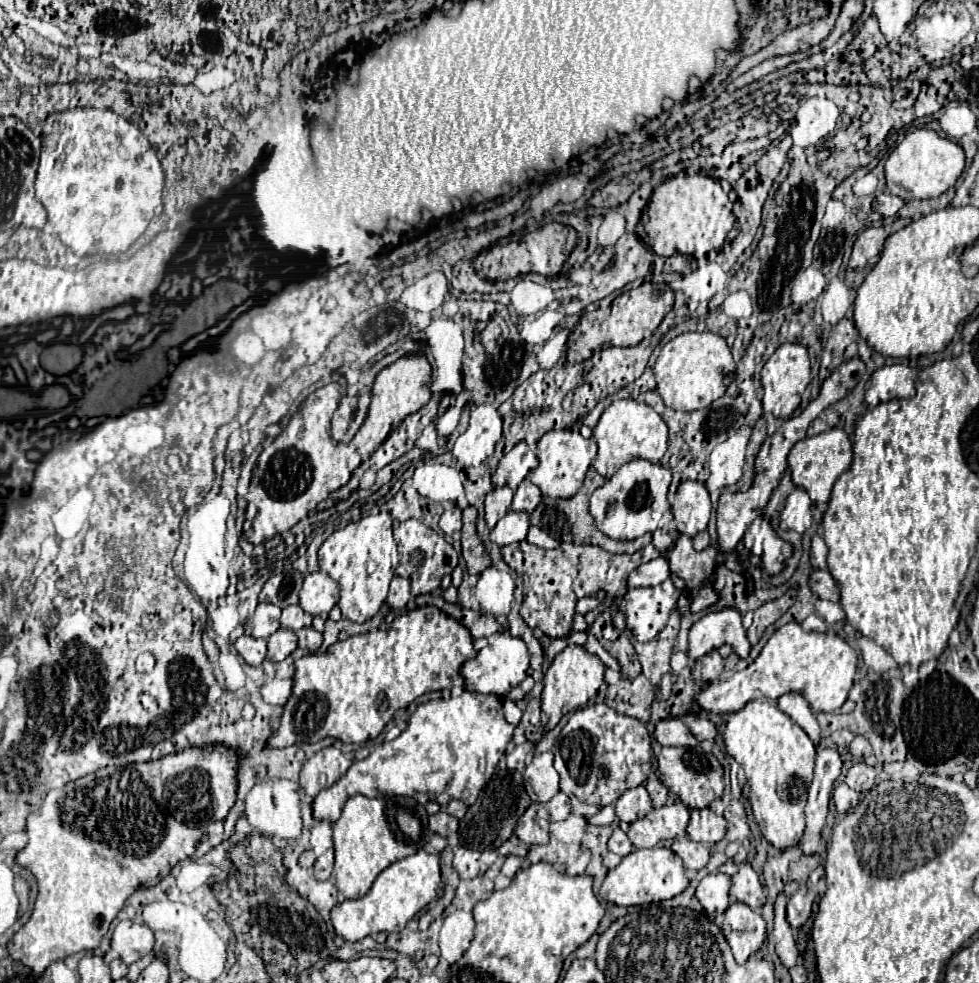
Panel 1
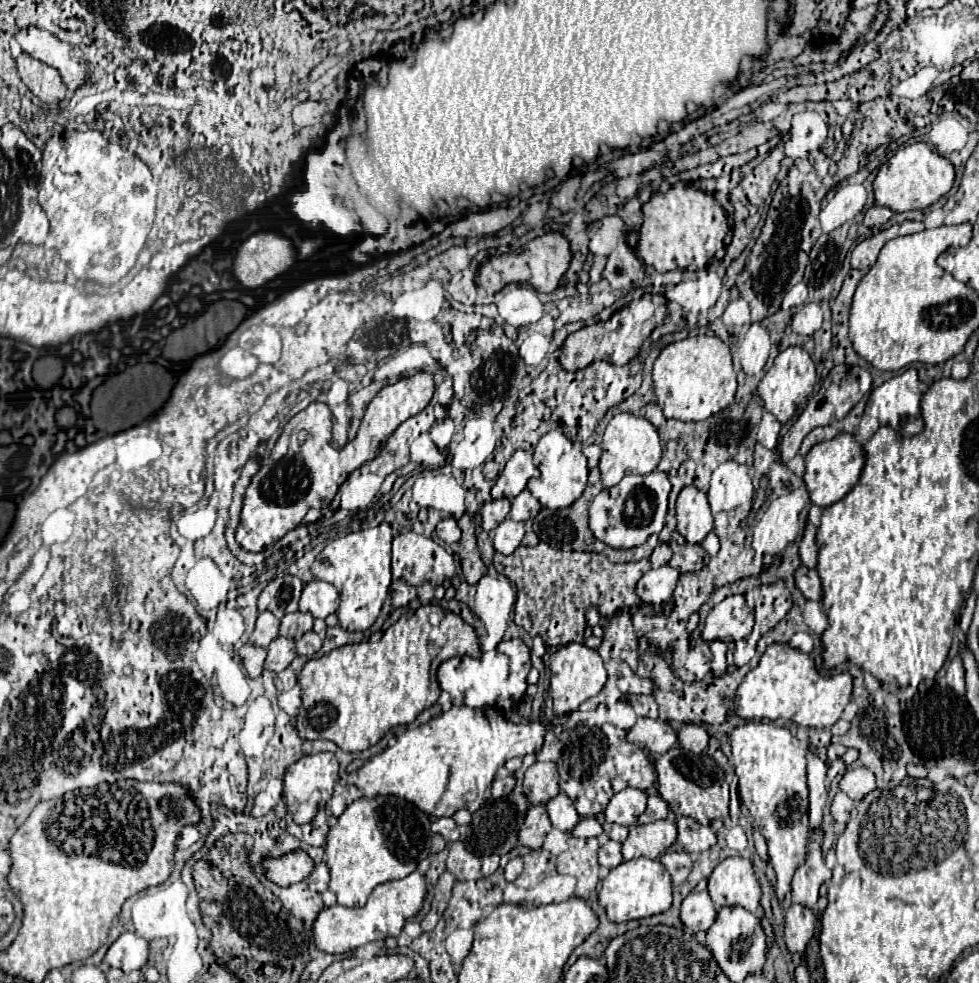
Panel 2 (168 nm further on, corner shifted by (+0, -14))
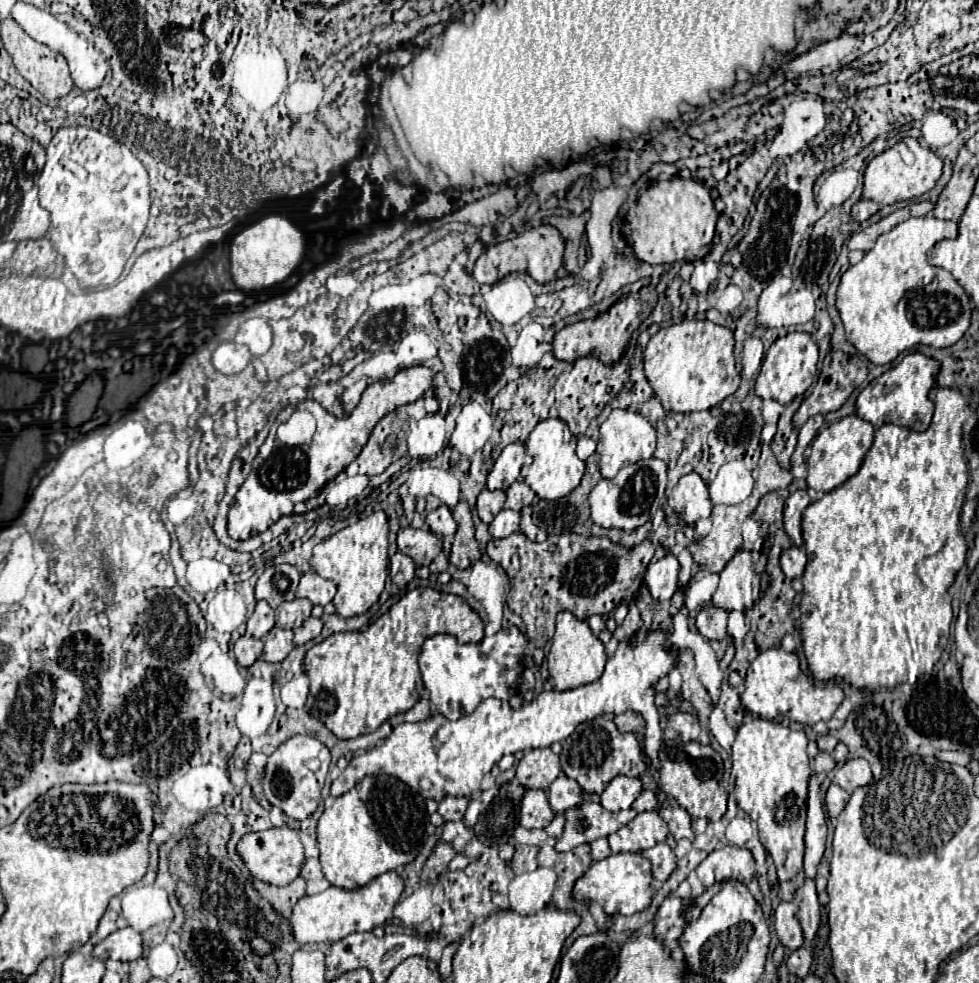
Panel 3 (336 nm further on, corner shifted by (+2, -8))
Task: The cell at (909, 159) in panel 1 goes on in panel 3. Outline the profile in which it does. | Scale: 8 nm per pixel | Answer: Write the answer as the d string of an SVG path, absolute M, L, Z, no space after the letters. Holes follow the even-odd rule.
M903 138L893 148L887 148L867 164L863 174L863 180L865 180L863 198L875 200L881 206L893 204L899 200L919 198L921 194L929 192L935 186L935 182L941 176L941 168L943 168L943 162L933 150L923 148L915 138Z

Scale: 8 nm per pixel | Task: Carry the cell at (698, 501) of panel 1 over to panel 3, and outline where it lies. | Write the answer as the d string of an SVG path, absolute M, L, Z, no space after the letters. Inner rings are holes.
M697 472L679 478L667 502L687 524L695 524L699 518L709 518L711 514L707 484Z

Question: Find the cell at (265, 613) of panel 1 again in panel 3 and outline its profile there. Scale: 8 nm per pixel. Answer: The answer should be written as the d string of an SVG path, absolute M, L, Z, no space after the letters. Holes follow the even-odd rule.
M259 600L255 612L247 620L247 634L253 638L263 638L273 626L275 626L275 610L265 600Z

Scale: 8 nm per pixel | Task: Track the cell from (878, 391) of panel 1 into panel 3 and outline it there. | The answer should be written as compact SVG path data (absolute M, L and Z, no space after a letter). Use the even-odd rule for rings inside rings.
M909 352L901 362L897 362L891 370L871 380L867 388L861 390L855 402L857 416L871 422L875 428L883 424L897 424L915 432L923 432L931 424L933 402L929 400L929 390L935 386L935 378L941 370L941 362L933 360L921 352Z

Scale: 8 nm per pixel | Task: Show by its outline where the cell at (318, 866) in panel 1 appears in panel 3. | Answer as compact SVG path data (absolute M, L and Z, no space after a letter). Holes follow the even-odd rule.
M317 858L305 860L305 864L303 864L303 868L301 868L301 876L303 876L305 880L317 880L317 878L323 878L319 860L317 860Z

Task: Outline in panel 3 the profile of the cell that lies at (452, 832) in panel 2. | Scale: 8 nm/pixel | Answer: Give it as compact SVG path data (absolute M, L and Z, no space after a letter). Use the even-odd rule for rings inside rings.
M445 796L439 802L439 814L443 820L463 820L463 814L467 810L469 800L467 798L455 798L455 796Z

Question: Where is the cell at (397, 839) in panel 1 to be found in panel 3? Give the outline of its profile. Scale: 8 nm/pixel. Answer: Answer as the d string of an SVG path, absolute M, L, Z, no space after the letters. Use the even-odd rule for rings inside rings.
M365 776L351 790L337 796L319 818L317 844L325 878L333 886L357 888L383 872L413 862L423 848L427 824L425 798L417 790L411 790L395 776Z

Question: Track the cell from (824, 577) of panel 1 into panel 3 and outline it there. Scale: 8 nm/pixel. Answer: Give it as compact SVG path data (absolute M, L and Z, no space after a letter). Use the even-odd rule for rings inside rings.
M791 546L791 548L783 550L779 564L781 564L781 570L785 572L787 578L791 578L791 580L801 578L801 574L805 572L805 564L807 564L805 550L801 546Z

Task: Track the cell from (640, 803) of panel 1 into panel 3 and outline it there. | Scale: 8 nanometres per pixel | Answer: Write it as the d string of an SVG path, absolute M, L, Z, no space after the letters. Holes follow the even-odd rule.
M615 776L601 794L601 806L611 812L627 810L639 794L641 794L641 780L639 778Z

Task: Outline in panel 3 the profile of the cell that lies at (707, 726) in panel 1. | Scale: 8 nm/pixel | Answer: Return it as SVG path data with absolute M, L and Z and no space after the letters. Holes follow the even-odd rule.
M675 712L667 718L667 726L663 730L663 736L669 738L679 738L681 742L691 742L697 740L699 736L699 722L693 714L689 712Z

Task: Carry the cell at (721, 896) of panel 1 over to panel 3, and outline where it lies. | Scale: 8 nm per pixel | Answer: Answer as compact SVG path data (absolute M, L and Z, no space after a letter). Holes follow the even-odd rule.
M669 896L663 900L663 904L655 912L655 930L653 936L659 942L675 942L681 936L681 930L685 928L685 918L683 918L683 904L685 900Z

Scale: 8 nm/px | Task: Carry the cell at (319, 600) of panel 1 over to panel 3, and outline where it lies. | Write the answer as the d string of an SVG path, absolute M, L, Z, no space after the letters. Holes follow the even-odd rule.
M305 572L297 586L297 598L307 598L313 604L325 606L335 596L335 584L317 572Z

